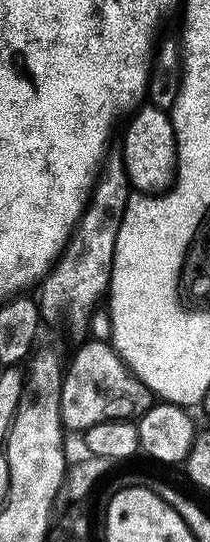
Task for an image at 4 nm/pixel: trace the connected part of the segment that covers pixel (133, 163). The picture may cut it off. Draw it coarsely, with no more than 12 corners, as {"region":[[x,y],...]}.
{"region":[[145,105],[121,155],[130,188],[156,197],[177,173],[173,120]]}

